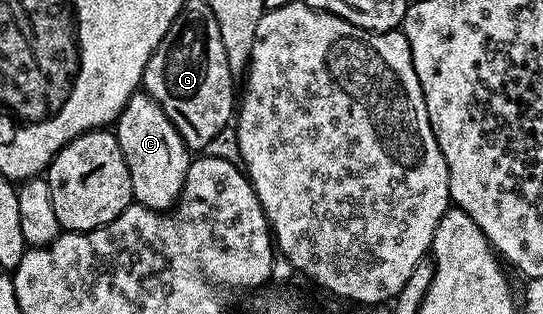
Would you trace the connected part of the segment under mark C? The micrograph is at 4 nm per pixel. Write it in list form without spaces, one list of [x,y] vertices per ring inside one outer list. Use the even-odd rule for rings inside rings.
[[[137,90],[117,115],[115,135],[131,174],[134,201],[156,212],[170,211],[181,198],[191,159],[191,150],[183,142],[179,130],[175,130],[160,104],[151,99],[148,92]]]

